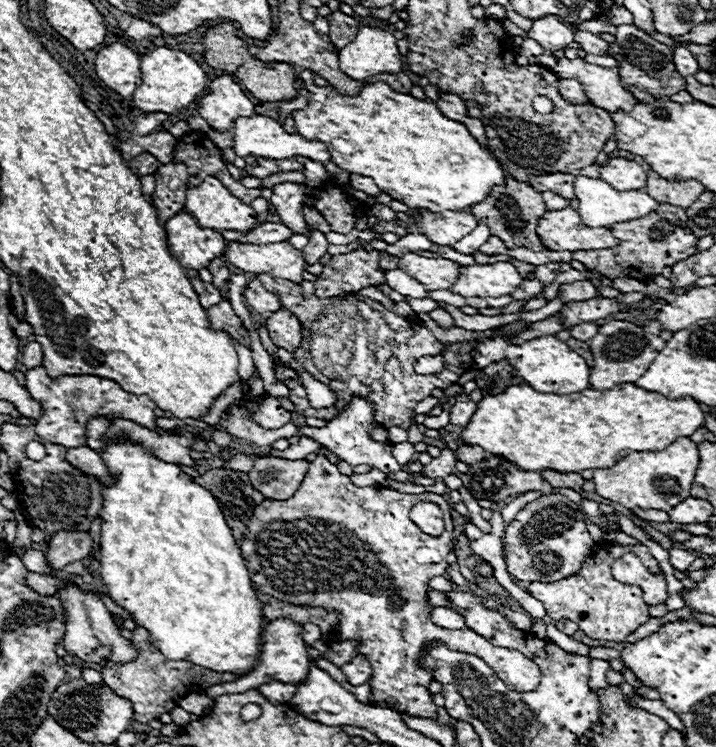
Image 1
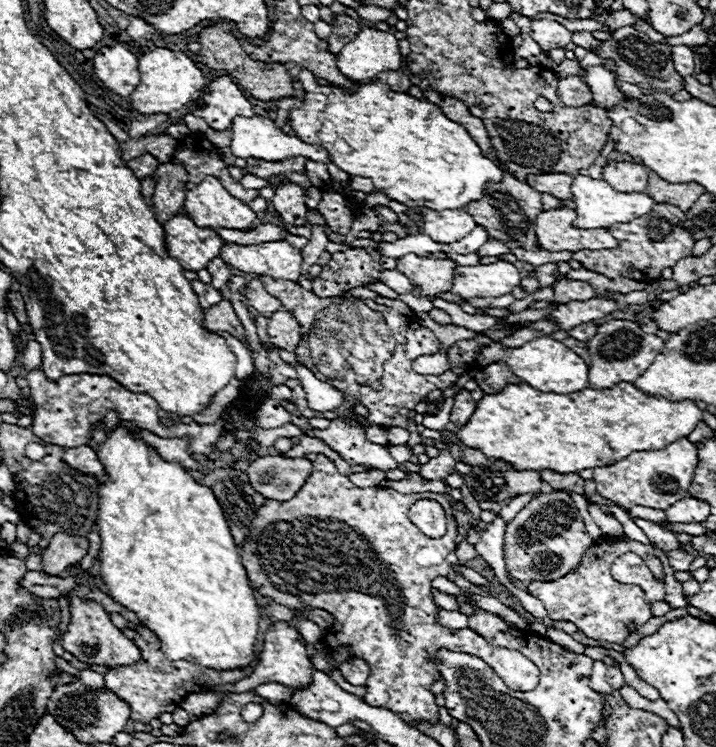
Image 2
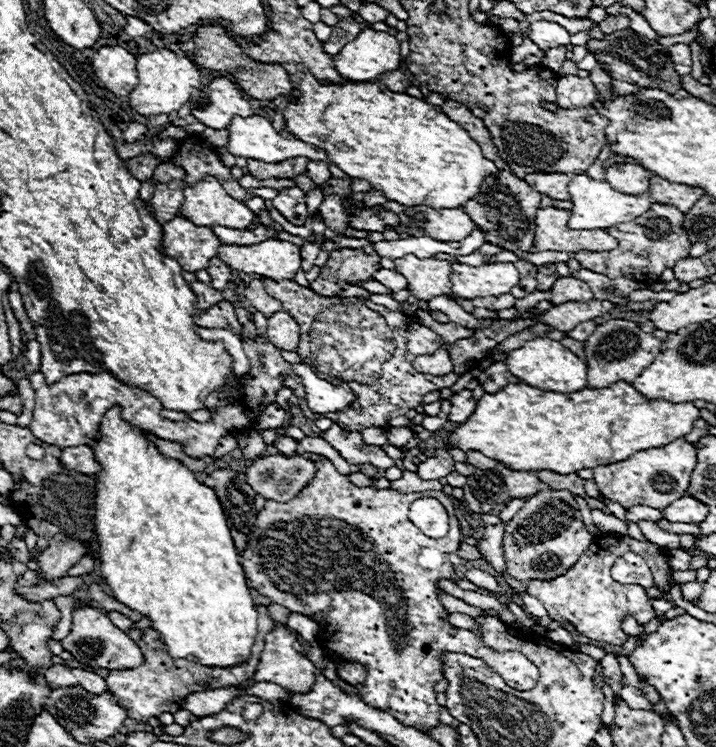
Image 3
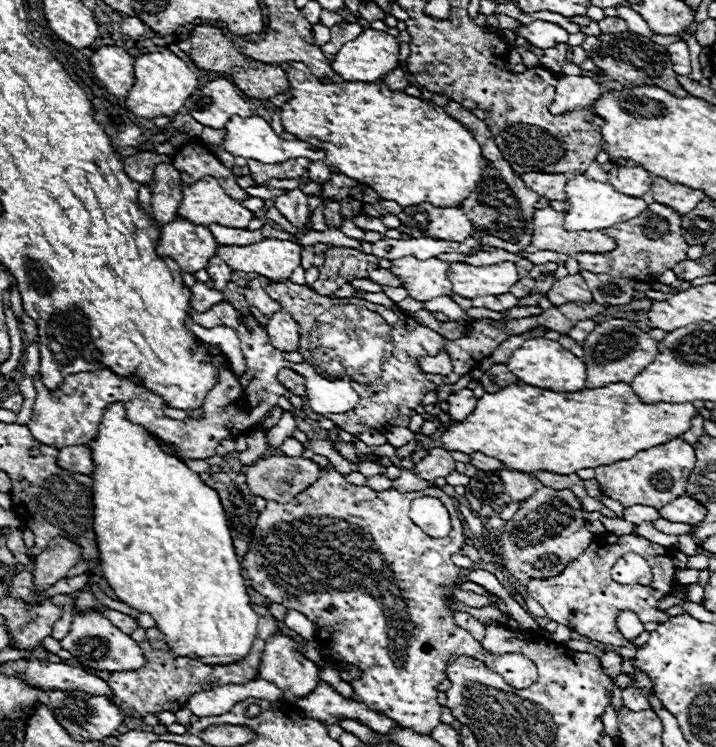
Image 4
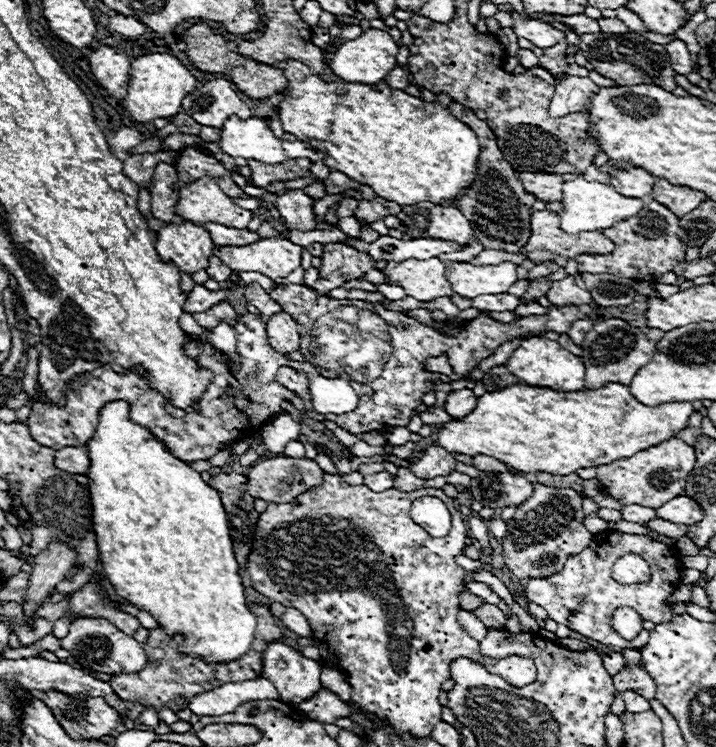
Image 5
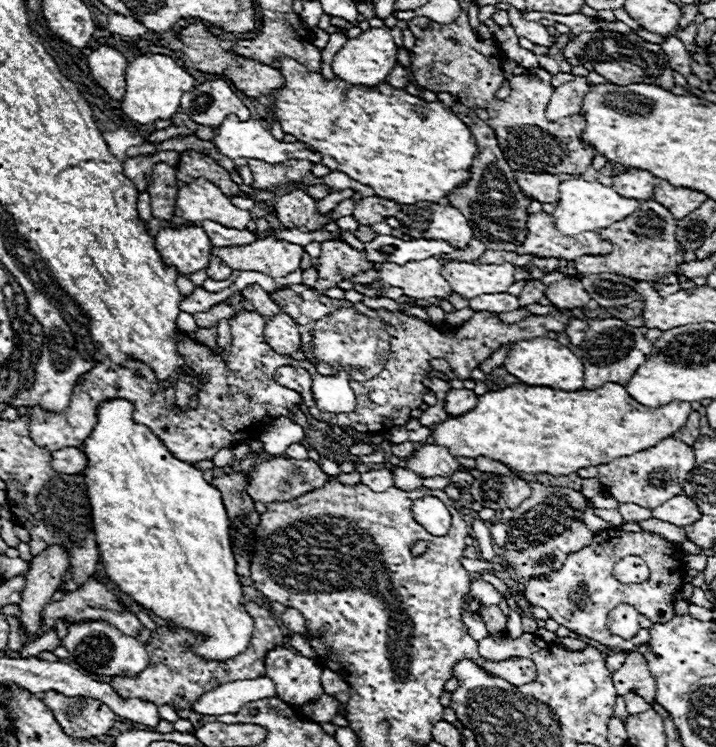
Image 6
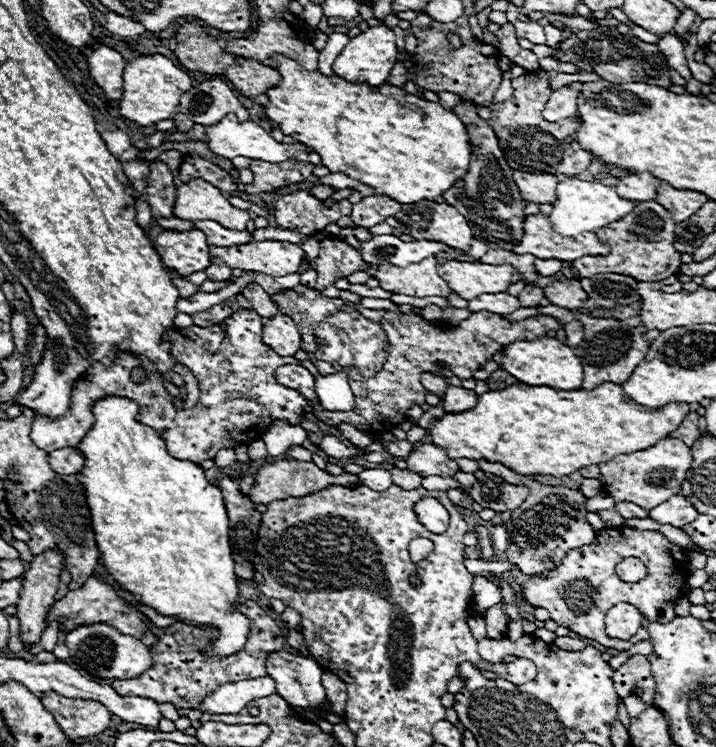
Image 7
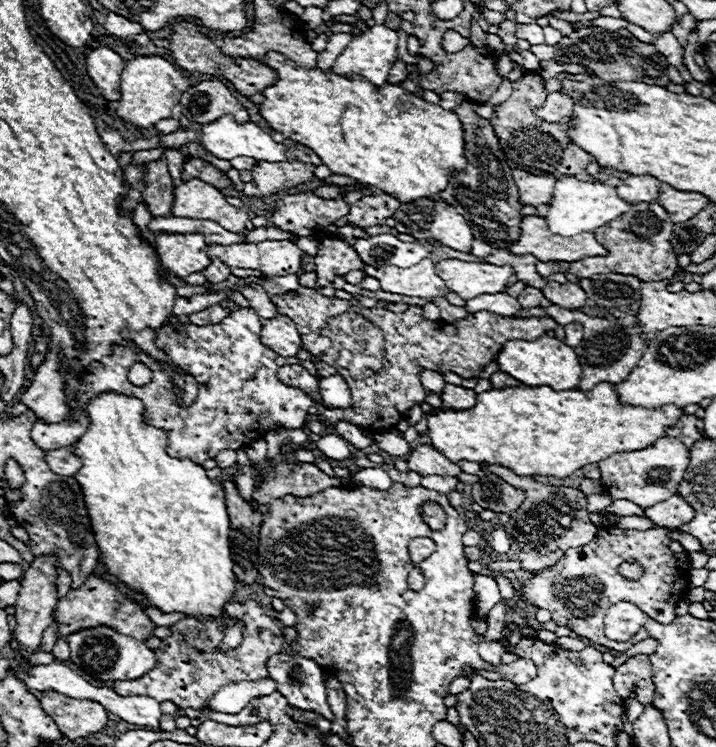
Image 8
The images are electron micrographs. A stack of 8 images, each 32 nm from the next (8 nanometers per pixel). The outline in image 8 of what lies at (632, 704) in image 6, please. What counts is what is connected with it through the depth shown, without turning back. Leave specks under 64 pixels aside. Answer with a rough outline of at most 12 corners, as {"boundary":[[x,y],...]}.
{"boundary":[[635,698],[624,700],[626,716],[634,722],[642,712],[644,706]]}

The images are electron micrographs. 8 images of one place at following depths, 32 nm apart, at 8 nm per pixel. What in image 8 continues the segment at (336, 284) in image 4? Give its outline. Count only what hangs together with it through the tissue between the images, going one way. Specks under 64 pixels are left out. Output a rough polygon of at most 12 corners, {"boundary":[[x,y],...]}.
{"boundary":[[338,236],[318,242],[318,286],[362,270],[364,262]]}

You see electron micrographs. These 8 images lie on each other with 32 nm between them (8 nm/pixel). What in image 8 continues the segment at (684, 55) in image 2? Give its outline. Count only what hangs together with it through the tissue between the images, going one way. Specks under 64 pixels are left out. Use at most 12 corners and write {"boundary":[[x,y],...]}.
{"boundary":[[672,32],[652,40],[668,64],[680,70],[685,84],[692,80],[682,64],[682,46]]}

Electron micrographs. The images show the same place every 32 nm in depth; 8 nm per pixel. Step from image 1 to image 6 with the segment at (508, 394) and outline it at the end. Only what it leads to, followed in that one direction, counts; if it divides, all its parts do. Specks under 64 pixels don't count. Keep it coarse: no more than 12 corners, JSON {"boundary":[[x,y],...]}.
{"boundary":[[514,384],[432,426],[454,458],[568,476],[680,430],[688,402]]}

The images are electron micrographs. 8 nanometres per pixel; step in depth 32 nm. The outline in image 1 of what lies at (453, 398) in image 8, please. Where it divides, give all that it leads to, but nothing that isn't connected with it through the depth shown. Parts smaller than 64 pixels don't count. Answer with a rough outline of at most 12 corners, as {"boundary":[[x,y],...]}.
{"boundary":[[462,392],[450,412],[450,422],[464,428],[476,412],[476,402]]}

